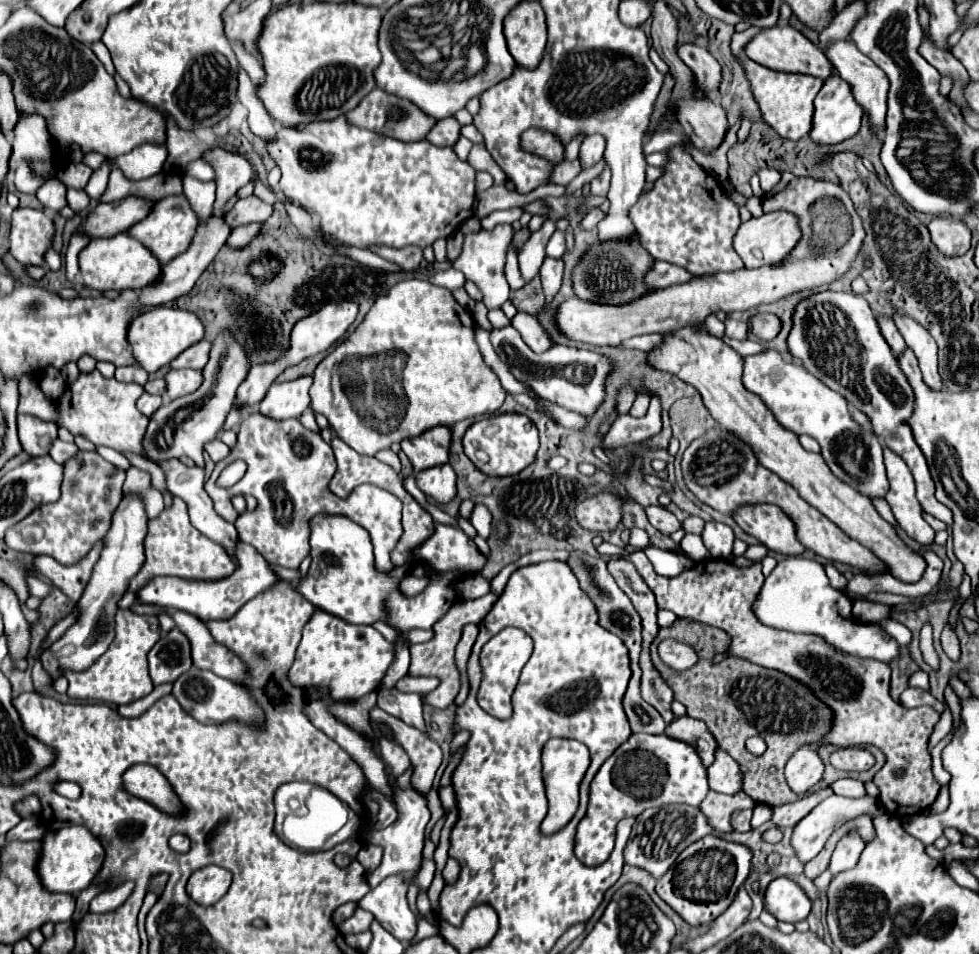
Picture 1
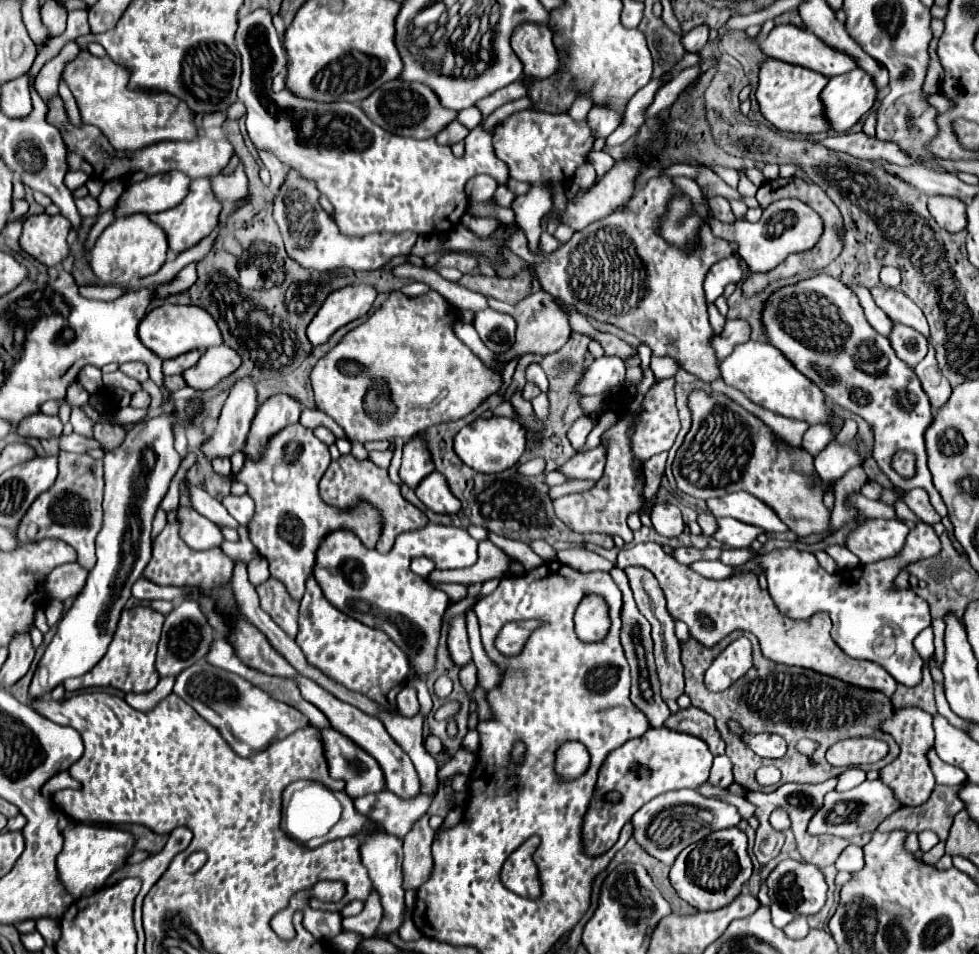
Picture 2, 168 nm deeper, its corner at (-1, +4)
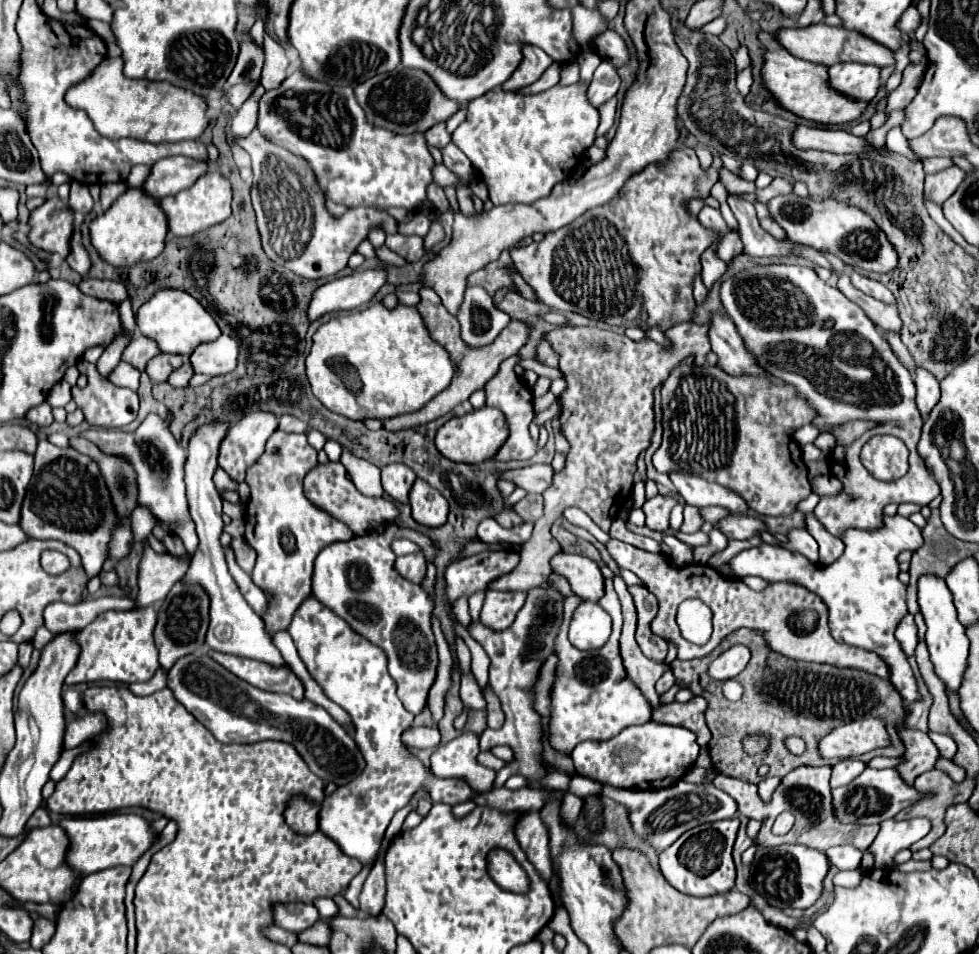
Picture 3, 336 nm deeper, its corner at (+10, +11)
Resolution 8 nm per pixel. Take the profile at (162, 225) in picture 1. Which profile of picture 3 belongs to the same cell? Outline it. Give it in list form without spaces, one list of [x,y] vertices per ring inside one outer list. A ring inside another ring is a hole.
[[[212,170],[204,178],[198,178],[196,184],[176,196],[166,196],[160,200],[166,216],[170,232],[176,236],[192,236],[196,232],[202,232],[214,224],[224,222],[230,216],[230,202],[232,202],[232,188],[228,178],[224,178],[220,172]]]

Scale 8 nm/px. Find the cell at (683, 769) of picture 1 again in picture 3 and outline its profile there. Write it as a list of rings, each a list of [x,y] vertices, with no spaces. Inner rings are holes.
[[[650,720],[646,724],[626,728],[606,742],[580,742],[572,750],[570,758],[580,776],[606,782],[616,788],[644,790],[672,786],[688,768],[692,768],[698,750],[700,746],[696,744],[696,734],[690,730]]]

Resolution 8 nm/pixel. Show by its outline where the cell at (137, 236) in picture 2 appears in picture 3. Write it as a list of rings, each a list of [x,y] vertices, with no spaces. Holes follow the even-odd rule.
[[[128,186],[126,192],[96,220],[90,224],[92,244],[100,252],[100,256],[116,268],[134,266],[140,260],[156,258],[164,248],[164,238],[168,234],[166,214],[156,198],[144,192],[144,188]]]

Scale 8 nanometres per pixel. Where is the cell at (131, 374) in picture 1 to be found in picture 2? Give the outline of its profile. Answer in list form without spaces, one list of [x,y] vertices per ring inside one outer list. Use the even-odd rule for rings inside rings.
[[[123,363],[119,367],[127,377],[133,377],[137,379],[139,383],[145,383],[149,379],[149,373],[147,373],[147,367],[143,363]]]

